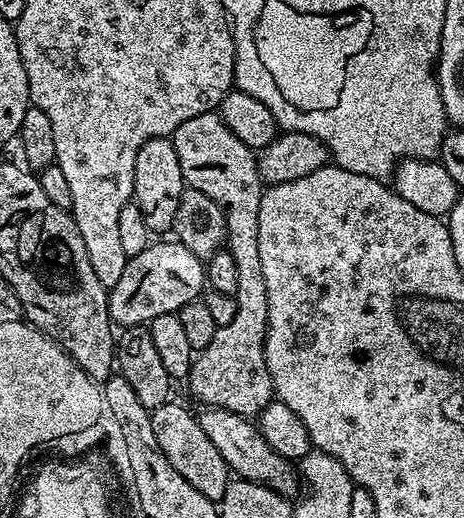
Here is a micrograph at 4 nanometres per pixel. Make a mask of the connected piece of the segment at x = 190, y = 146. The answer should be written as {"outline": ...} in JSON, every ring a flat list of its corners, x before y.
{"outline":[[216,111,194,115,194,119,186,119,182,127,172,132,170,140,174,151,178,151,178,167,182,167,185,186,202,191,202,195,206,195,222,211,224,226,228,231,226,249,234,255,234,263,238,263,234,319,219,326,214,331,214,339,210,339,210,343,206,343,206,347,195,354,186,384,198,400,204,401,200,403,205,406,241,413,243,417,252,419,274,399,270,371,264,358,264,340,268,334,268,300,266,279,262,275,262,259,258,255,258,207,262,192,258,157,250,147,246,147,246,143,242,143,242,139,238,139,238,135,234,135,234,131,230,131,230,127,226,127,226,123]]}

